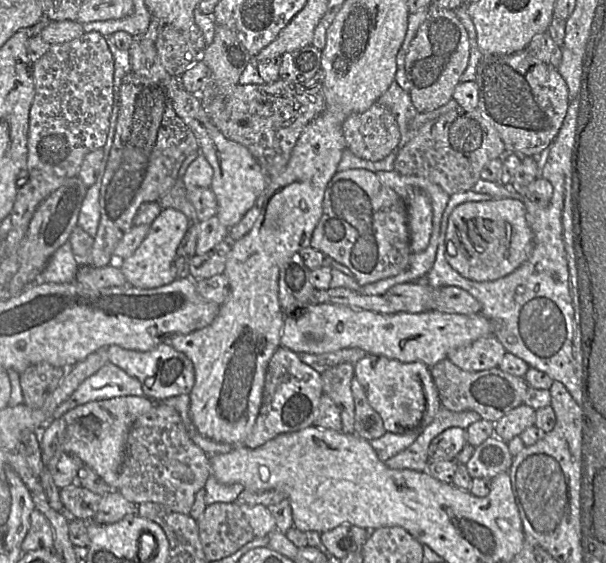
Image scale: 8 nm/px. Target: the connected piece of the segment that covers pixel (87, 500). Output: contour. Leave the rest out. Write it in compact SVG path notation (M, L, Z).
M69 485L59 491L60 500L71 517L94 519L102 496L78 485Z

